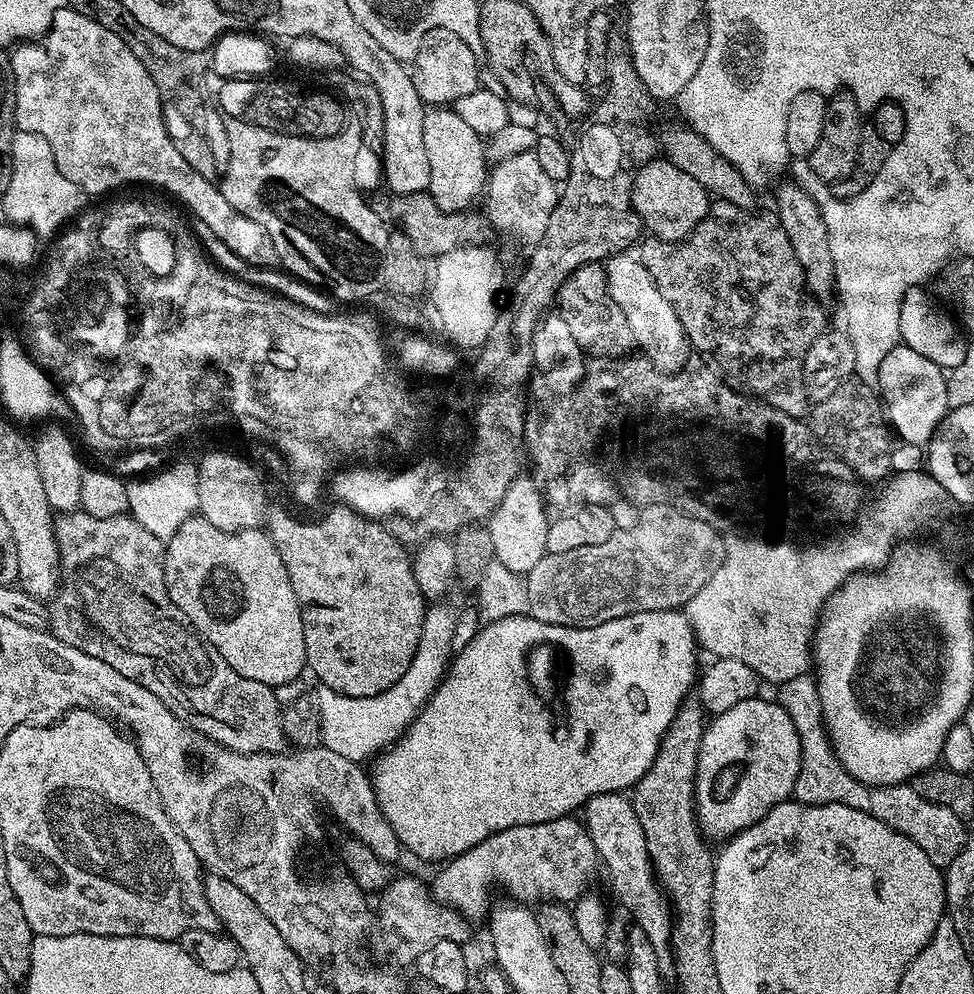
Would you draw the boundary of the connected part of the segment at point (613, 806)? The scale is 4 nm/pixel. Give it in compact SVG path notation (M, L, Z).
M623 792L598 794L584 804L582 823L594 842L599 863L608 867L608 880L612 883L612 892L620 899L617 901L632 912L635 927L646 930L646 938L650 938L654 954L658 954L660 971L665 974L671 973L674 961L670 937L674 917L652 870L652 859L646 850L646 838L642 834L642 822L638 822L638 814L634 814L631 799Z

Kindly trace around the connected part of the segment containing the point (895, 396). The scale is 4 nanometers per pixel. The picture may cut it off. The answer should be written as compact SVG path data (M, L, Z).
M903 342L892 345L892 349L884 353L878 370L878 391L888 423L903 443L924 446L931 440L936 427L950 411L946 398L947 385L945 369L930 362L930 358L910 350L910 346Z

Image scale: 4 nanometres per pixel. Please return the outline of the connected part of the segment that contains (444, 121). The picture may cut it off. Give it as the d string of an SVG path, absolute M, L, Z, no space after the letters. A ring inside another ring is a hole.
M432 106L425 111L422 118L422 139L426 145L426 159L430 162L430 186L428 195L438 202L438 206L447 212L468 212L476 199L483 197L486 192L490 160L486 155L485 137L474 134L474 129L462 118L458 118L455 107Z

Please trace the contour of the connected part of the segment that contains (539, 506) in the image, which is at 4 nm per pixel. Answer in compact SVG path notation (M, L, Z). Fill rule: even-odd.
M521 474L502 494L502 502L491 516L487 517L486 526L490 530L490 538L494 542L496 560L506 566L506 570L526 574L548 552L546 546L546 530L549 515L544 514L546 503L531 475Z

